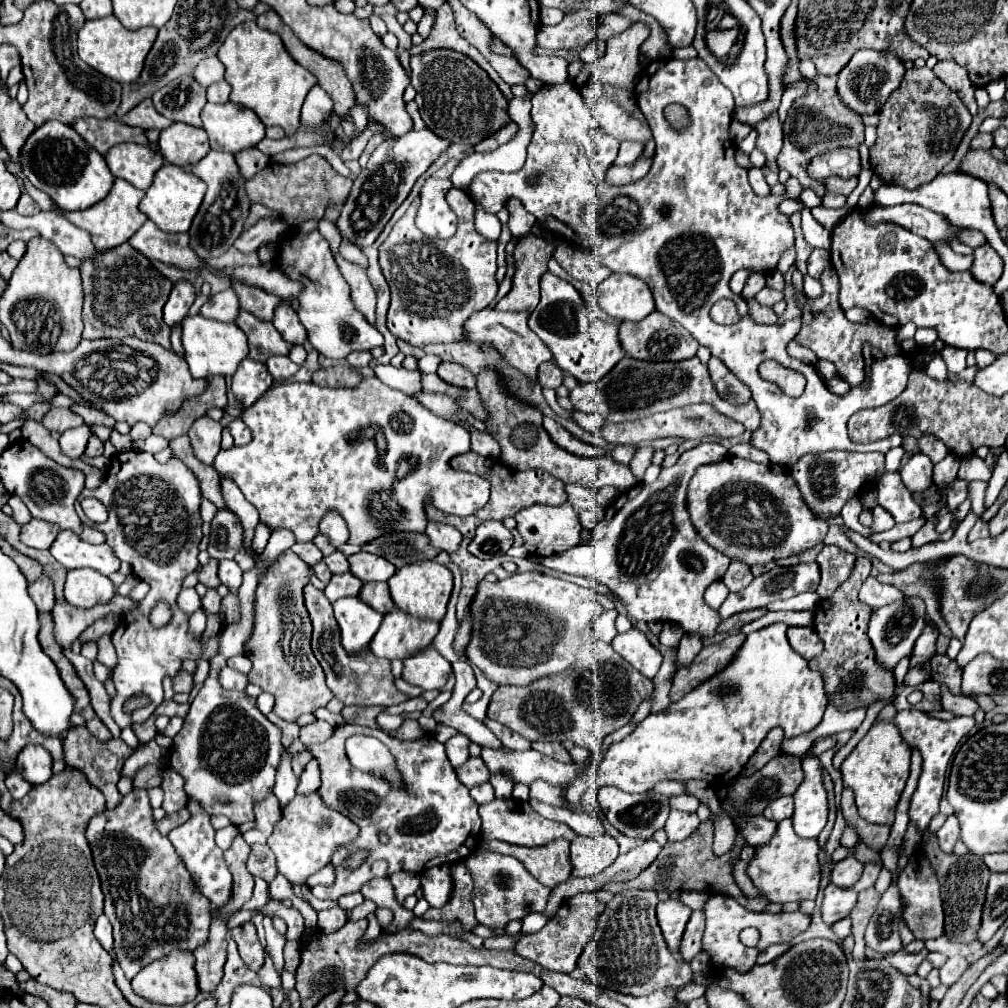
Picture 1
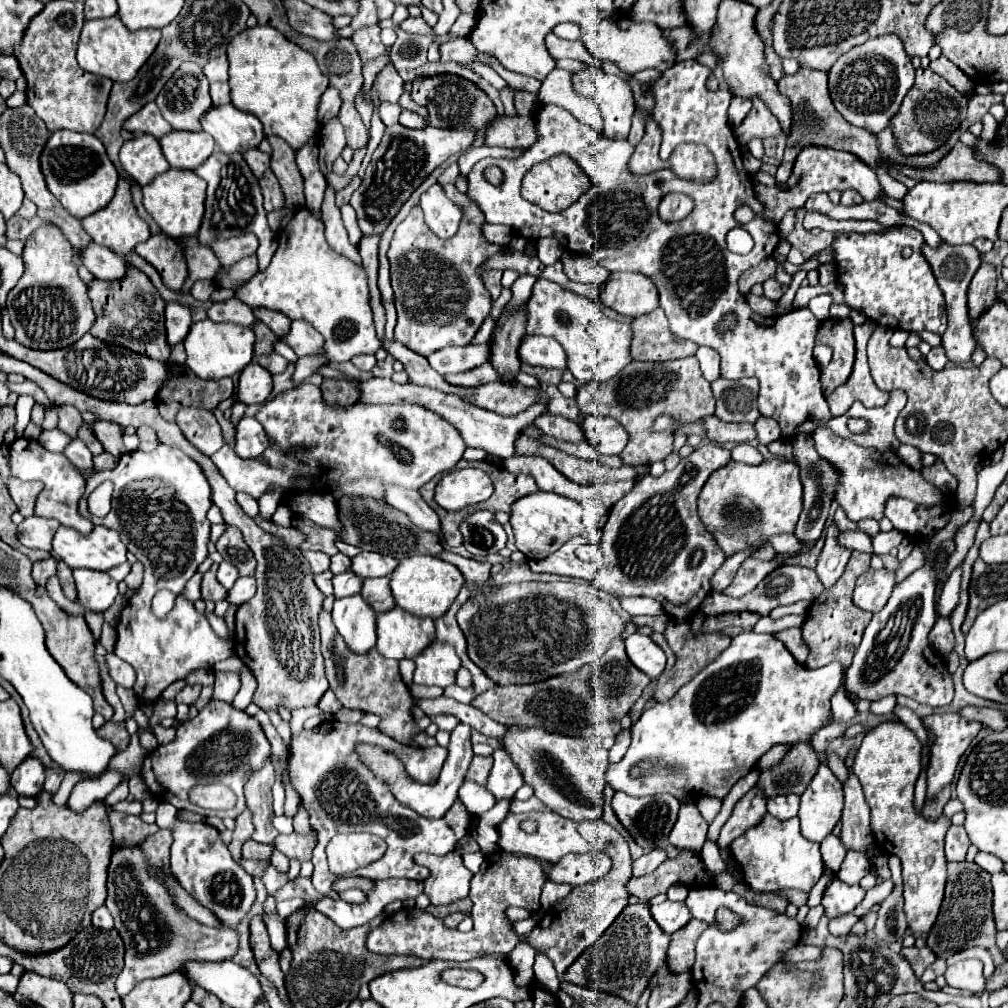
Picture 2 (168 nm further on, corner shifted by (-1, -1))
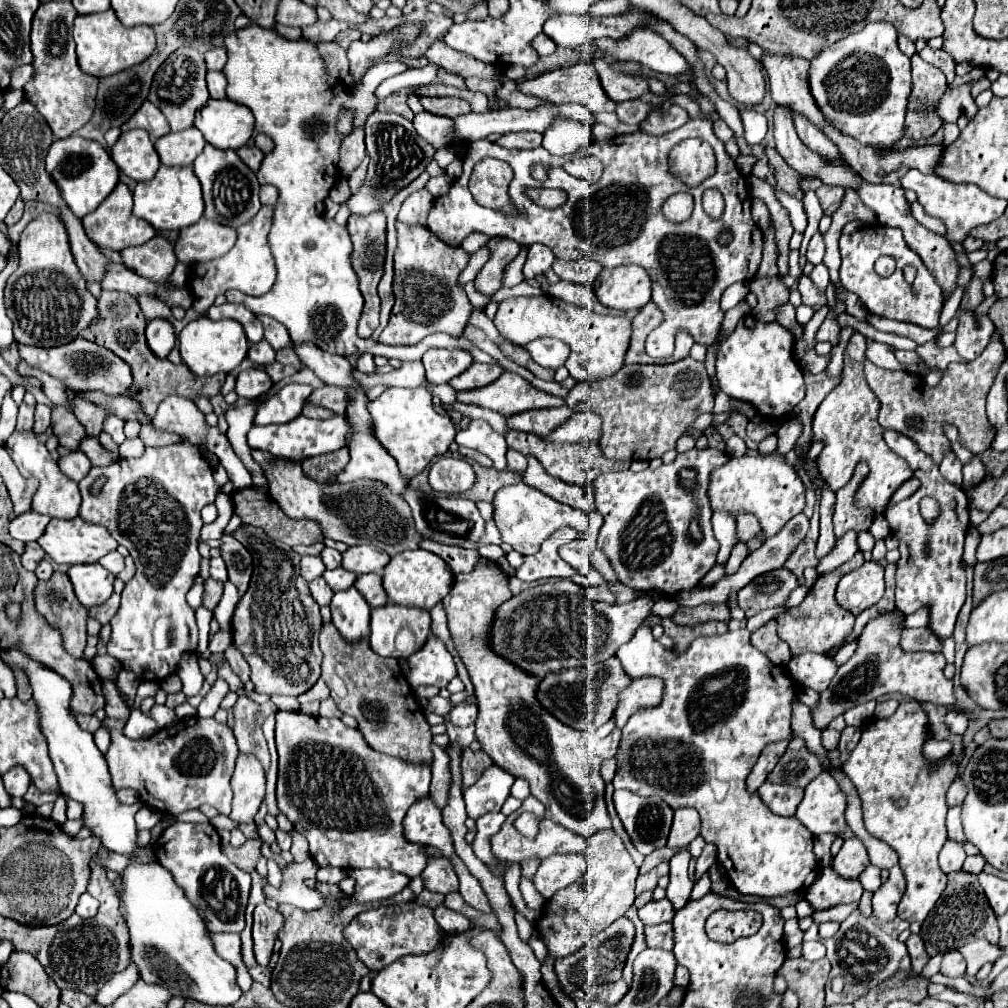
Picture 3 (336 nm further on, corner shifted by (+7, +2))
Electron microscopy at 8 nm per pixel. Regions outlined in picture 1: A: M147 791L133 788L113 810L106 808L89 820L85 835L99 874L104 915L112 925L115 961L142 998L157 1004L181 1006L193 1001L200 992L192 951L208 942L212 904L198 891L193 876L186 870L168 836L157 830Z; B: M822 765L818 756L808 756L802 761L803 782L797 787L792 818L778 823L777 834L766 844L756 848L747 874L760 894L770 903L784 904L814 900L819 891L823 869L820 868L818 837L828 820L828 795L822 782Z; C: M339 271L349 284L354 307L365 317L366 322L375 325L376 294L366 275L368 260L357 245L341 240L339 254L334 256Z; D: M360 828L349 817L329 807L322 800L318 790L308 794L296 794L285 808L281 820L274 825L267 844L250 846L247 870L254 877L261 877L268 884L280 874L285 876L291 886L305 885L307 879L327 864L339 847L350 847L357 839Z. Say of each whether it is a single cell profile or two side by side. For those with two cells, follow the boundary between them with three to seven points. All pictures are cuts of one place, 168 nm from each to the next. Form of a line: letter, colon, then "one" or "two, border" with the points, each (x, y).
A: two, border (191, 951), (174, 949), (163, 957), (149, 962), (131, 980)
B: two, border (792, 818), (791, 826), (798, 836), (817, 838)
C: two, border (340, 253), (343, 258), (364, 269)
D: two, border (267, 844), (275, 857), (275, 866), (278, 873)

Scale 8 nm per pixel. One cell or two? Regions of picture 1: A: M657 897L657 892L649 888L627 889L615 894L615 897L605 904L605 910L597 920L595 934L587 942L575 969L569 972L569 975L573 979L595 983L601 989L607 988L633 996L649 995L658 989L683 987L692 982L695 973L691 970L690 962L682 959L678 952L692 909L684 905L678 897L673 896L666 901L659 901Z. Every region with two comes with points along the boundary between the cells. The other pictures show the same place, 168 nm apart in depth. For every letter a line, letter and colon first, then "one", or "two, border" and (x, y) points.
A: two, border (659, 901), (655, 908), (658, 927), (666, 945), (673, 952), (677, 952)

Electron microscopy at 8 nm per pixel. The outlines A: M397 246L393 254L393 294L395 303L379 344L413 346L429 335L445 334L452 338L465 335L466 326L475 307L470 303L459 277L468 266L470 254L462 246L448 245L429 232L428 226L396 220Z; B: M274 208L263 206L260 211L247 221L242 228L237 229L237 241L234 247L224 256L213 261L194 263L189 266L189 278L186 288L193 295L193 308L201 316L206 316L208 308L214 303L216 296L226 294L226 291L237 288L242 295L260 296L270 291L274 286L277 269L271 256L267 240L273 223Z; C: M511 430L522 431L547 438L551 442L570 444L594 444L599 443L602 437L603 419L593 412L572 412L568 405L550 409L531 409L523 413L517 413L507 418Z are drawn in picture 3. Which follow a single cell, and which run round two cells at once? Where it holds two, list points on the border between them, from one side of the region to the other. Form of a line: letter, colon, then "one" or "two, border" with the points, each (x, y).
A: one
B: one
C: two, border (573, 412), (560, 424), (547, 437)

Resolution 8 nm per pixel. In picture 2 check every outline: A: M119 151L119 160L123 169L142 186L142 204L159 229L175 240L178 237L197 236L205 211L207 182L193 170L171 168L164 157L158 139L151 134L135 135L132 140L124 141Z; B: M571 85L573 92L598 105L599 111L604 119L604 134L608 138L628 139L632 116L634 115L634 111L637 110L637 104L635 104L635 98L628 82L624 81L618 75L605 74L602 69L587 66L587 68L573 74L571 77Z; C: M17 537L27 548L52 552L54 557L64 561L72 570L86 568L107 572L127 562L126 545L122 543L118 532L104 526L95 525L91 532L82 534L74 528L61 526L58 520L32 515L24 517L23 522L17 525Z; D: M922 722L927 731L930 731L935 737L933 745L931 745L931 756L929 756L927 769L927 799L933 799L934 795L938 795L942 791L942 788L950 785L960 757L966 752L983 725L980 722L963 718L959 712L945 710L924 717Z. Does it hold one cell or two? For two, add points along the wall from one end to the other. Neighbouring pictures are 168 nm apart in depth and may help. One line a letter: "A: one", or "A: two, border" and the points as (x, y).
A: two, border (170, 167), (156, 177), (142, 187)
B: one
C: two, border (60, 525), (55, 530), (55, 534), (51, 539), (52, 551)
D: one

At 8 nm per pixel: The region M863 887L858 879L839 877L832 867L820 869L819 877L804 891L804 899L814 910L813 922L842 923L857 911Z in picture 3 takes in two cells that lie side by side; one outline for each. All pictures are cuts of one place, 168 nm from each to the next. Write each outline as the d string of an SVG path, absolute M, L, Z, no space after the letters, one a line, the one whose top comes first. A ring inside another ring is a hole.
M832 867L820 869L819 877L804 891L804 899L815 911L840 904L860 902L863 887L858 879L839 877Z
M852 902L847 904L836 905L835 907L830 907L830 909L823 909L820 911L815 911L813 913L813 922L820 924L825 921L834 921L842 923L853 911L857 911L859 907L859 902Z

